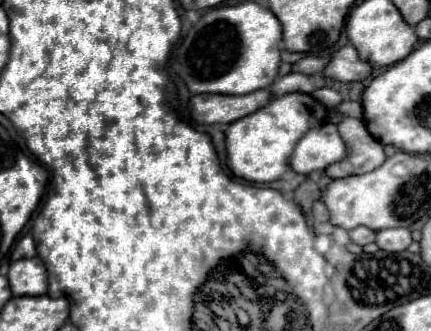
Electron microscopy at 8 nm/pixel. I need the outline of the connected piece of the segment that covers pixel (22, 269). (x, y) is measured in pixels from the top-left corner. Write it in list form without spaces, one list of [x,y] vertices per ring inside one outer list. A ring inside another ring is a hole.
[[[39,257],[19,259],[9,269],[9,285],[15,297],[21,295],[45,295],[47,293],[47,269]]]

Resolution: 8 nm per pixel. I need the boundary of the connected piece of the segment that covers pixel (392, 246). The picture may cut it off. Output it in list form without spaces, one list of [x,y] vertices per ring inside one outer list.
[[[383,229],[383,231],[377,231],[377,239],[375,239],[379,249],[387,253],[405,251],[411,245],[411,241],[413,239],[409,229]]]

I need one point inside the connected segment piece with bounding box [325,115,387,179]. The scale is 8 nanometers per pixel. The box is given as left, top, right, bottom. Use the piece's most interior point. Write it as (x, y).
(364, 153)

